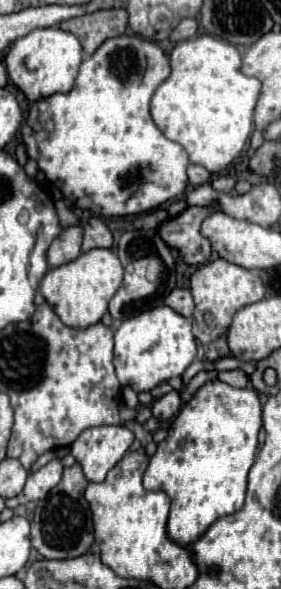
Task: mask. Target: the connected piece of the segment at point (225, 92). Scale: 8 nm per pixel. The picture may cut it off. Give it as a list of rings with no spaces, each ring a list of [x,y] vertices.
[[[199,35],[179,41],[171,51],[171,75],[151,99],[151,117],[167,139],[187,149],[191,163],[221,173],[249,141],[259,91],[261,81],[241,73],[241,55],[235,45],[213,35]]]

